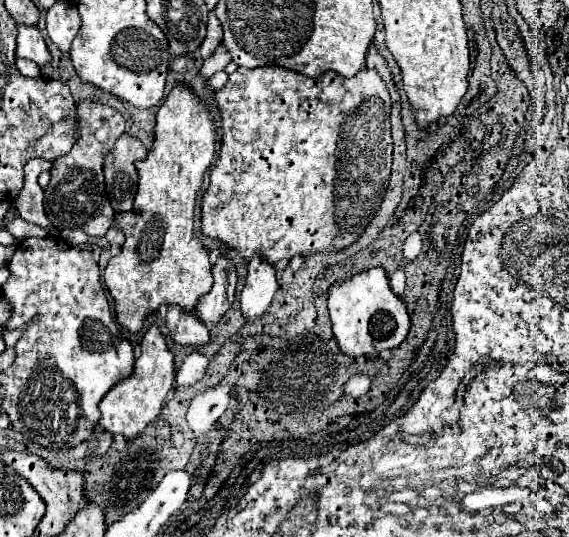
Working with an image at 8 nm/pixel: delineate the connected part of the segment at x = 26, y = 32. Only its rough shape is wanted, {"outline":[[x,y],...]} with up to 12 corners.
{"outline":[[18,25],[16,57],[38,65],[50,61],[36,25]]}

